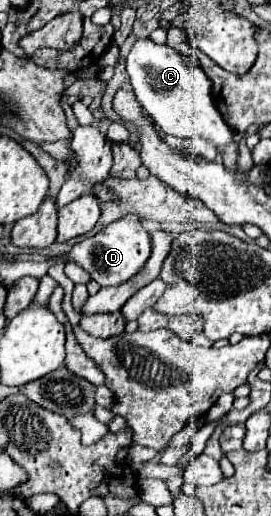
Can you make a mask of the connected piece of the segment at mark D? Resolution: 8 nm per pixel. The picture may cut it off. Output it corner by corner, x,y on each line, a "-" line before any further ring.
129,214
129,216
109,224
99,234
85,238
81,244
73,246
69,256
79,266
83,266
97,284
119,286
119,284
131,280
145,266
145,262
151,256
151,238
149,238
147,230
141,226
139,218
135,214

